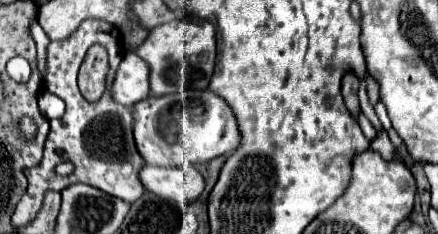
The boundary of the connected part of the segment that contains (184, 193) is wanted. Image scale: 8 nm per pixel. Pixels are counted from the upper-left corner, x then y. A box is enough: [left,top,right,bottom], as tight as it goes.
[139,165,205,205]

